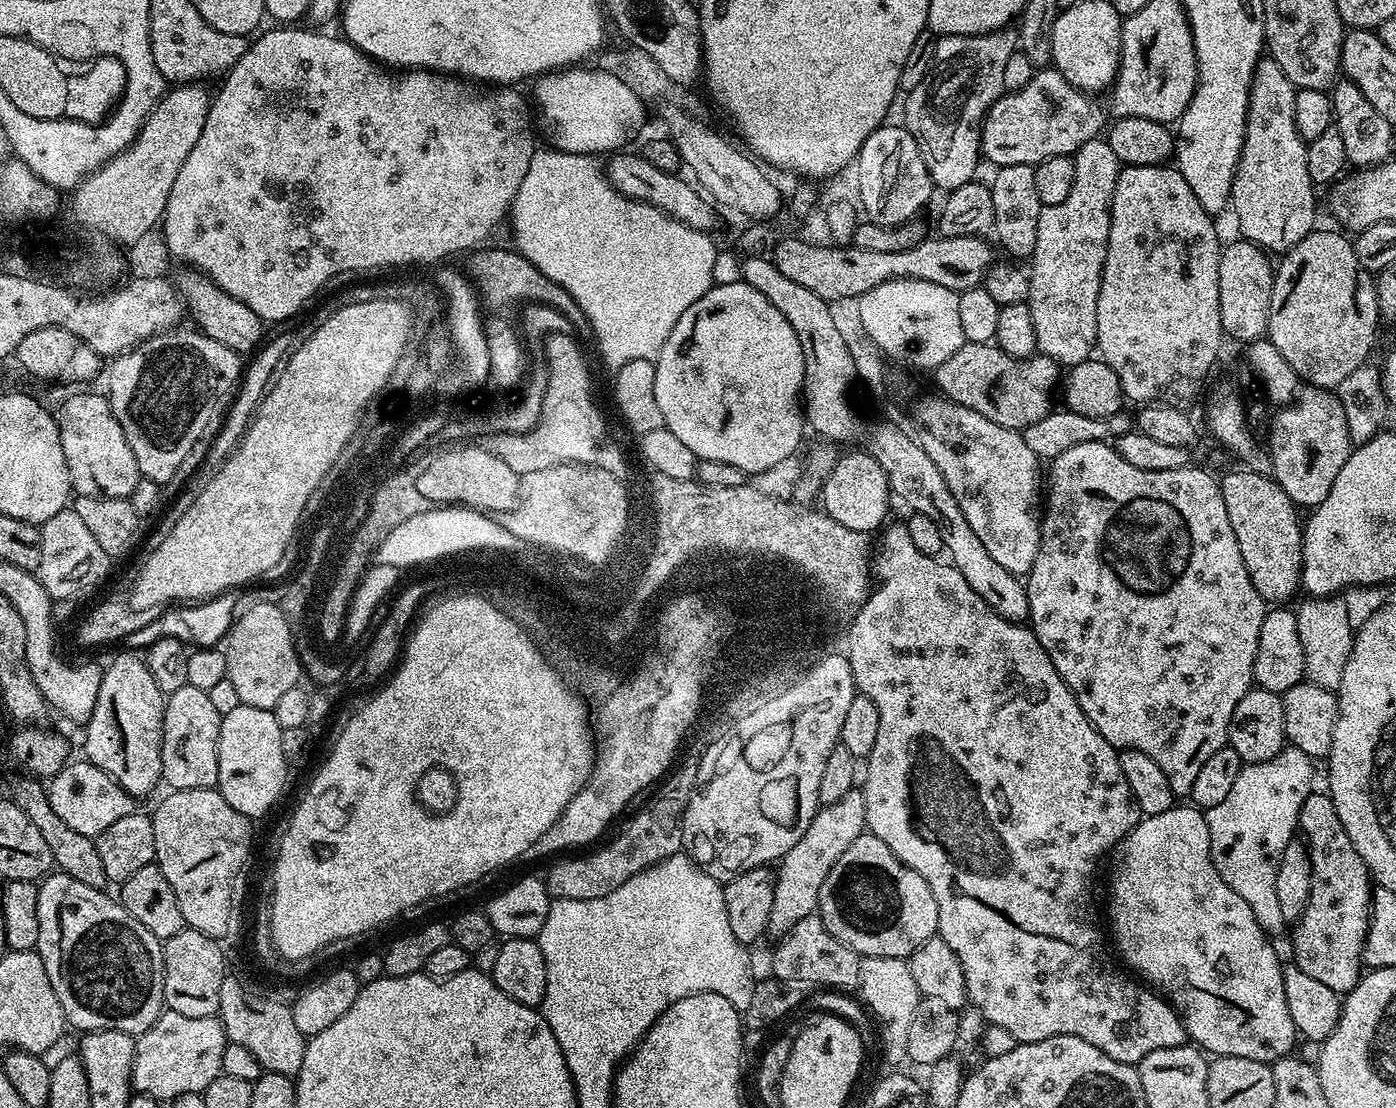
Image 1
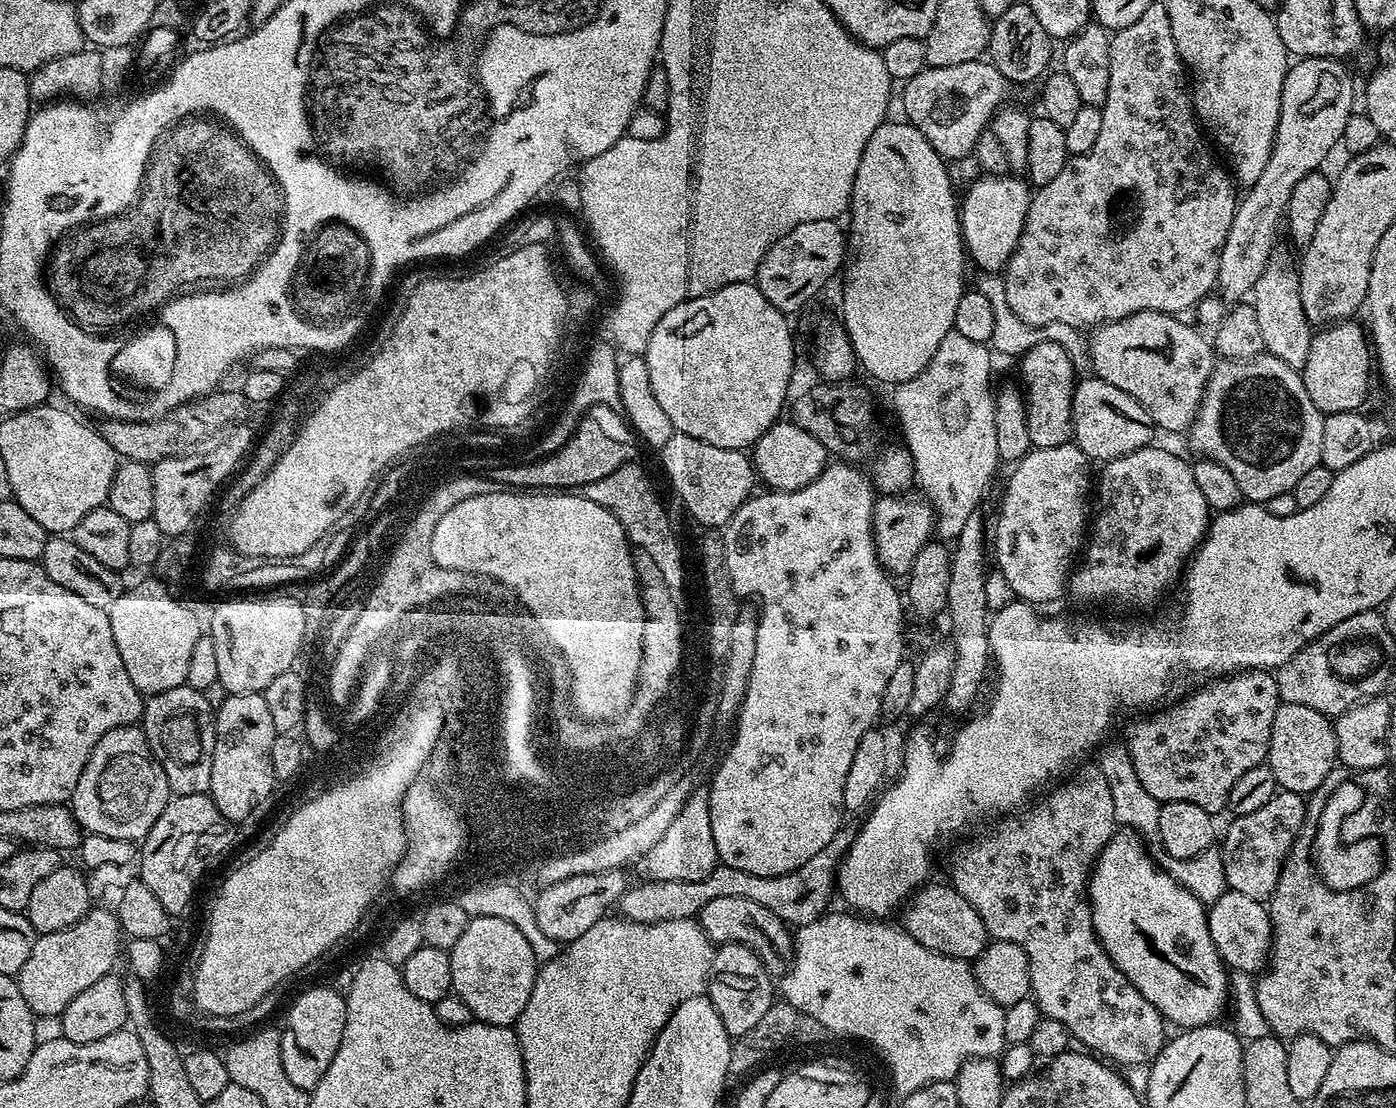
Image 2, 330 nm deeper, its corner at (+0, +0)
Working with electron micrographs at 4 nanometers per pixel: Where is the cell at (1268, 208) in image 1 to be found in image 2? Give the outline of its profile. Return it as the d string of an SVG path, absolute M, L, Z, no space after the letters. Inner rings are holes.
M1273 255L1250 296L1250 303L1258 314L1258 330L1262 334L1264 352L1286 362L1286 366L1303 369L1306 354L1310 354L1314 328L1306 318L1306 310L1302 310L1299 267L1295 263L1292 265L1288 256Z

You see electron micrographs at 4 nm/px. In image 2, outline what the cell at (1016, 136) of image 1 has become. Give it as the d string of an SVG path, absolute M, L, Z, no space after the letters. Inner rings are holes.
M979 58L945 68L926 67L903 88L907 123L924 135L944 161L953 162L975 153L978 138L991 125L992 115L1009 99L1010 82L991 62Z

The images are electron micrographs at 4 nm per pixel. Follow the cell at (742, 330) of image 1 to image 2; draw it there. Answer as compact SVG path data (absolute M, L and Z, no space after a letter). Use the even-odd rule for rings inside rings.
M752 282L722 286L710 294L687 300L670 309L654 326L648 339L648 349L642 355L650 370L650 386L654 386L654 398L658 398L662 410L666 410L673 429L682 434L690 434L690 438L710 442L710 446L739 448L741 450L751 449L756 440L762 438L762 434L766 434L768 427L781 419L780 411L783 408L785 411L786 401L789 399L788 383L792 380L792 363L796 360L796 348L792 345L792 332L788 329L788 320L789 317L772 306L762 291Z

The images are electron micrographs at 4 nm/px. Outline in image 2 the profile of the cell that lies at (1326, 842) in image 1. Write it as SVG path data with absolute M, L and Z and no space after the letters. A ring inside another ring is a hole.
M1278 790L1266 806L1235 817L1231 821L1233 824L1224 832L1224 845L1218 848L1228 888L1238 894L1246 894L1246 898L1261 902L1271 900L1278 878L1284 871L1288 852L1307 816L1308 806L1301 793Z

